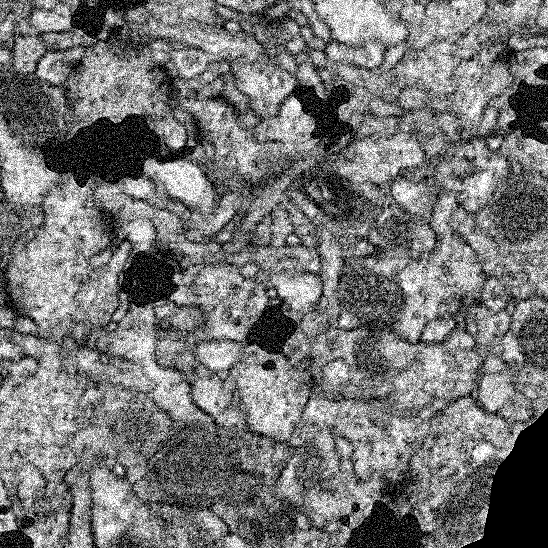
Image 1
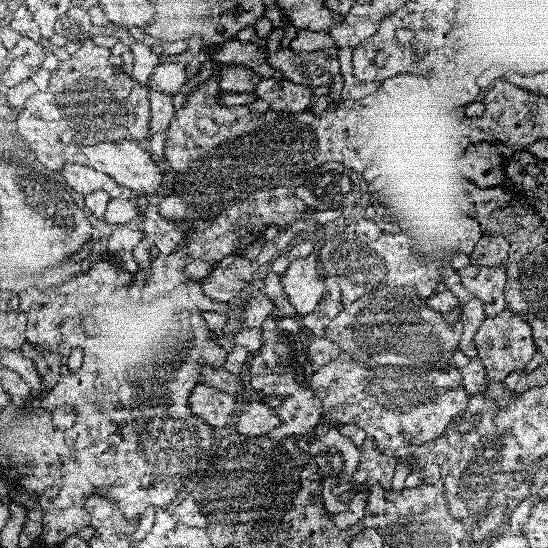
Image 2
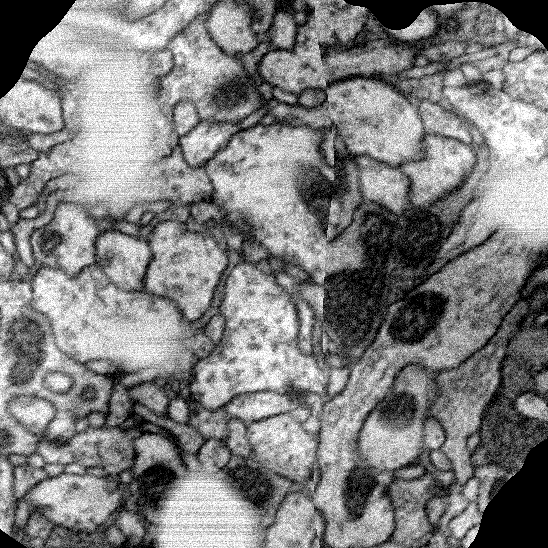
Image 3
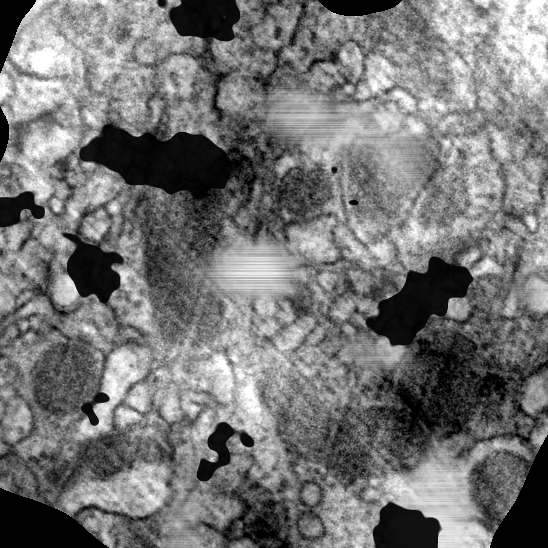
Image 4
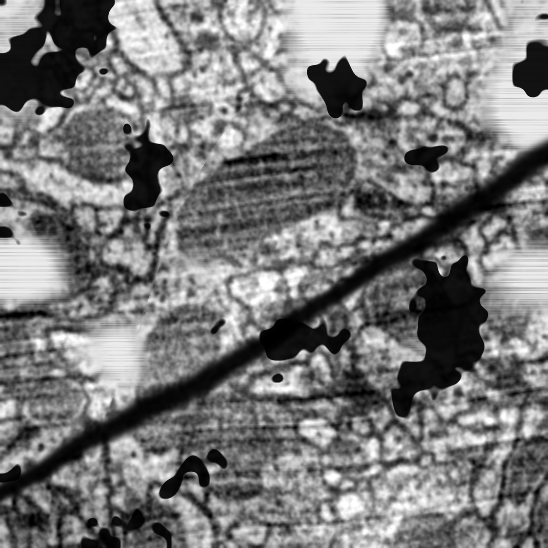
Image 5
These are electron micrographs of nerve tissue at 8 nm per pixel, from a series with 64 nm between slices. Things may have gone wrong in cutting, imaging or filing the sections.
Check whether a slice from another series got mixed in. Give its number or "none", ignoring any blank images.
3

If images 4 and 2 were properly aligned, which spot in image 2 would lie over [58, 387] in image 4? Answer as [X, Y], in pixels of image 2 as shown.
[77, 106]

